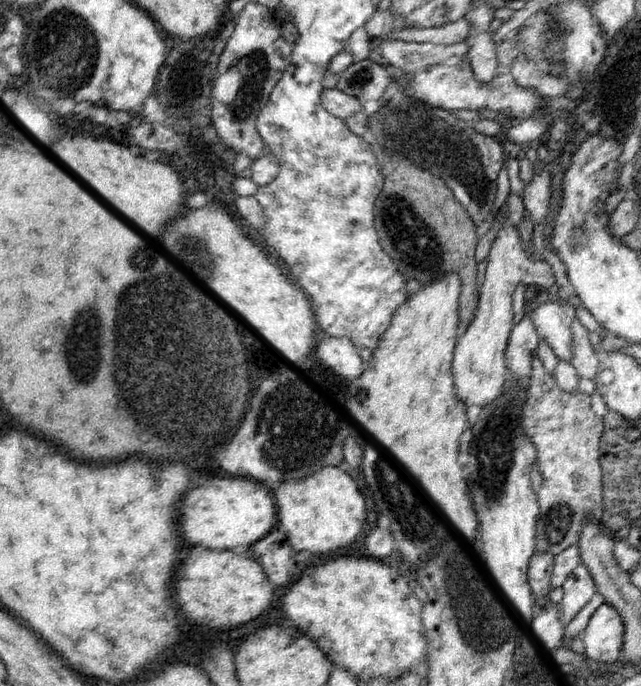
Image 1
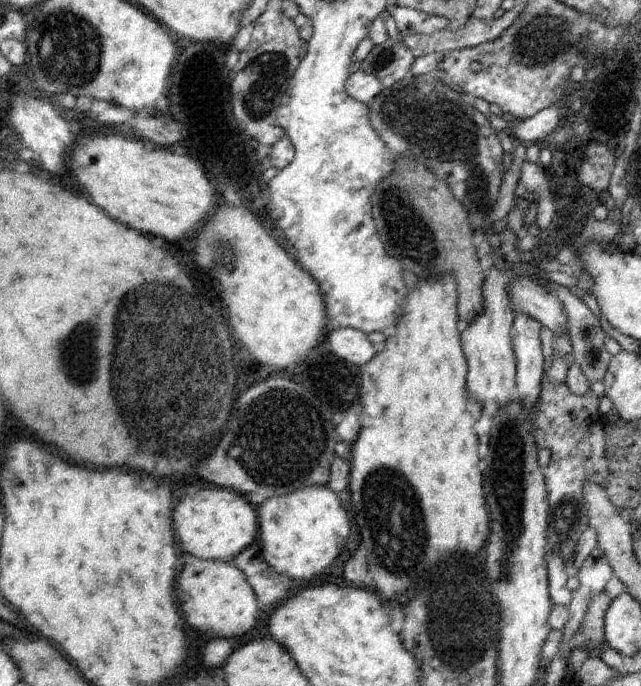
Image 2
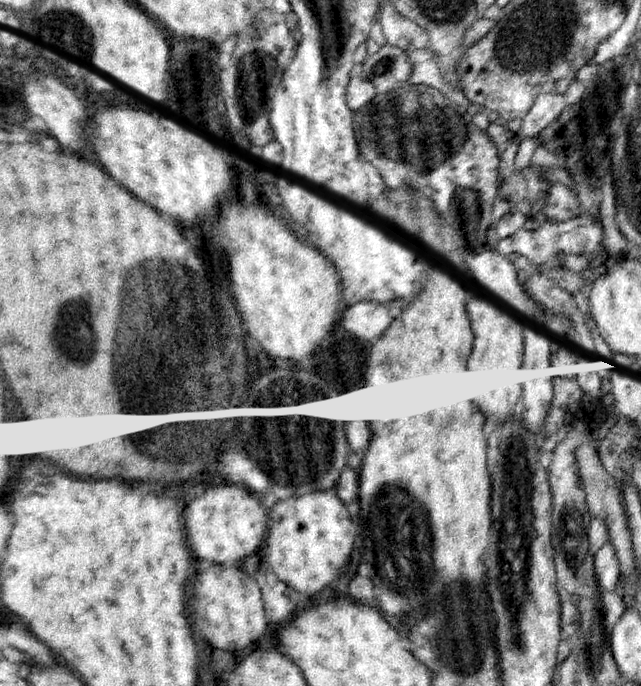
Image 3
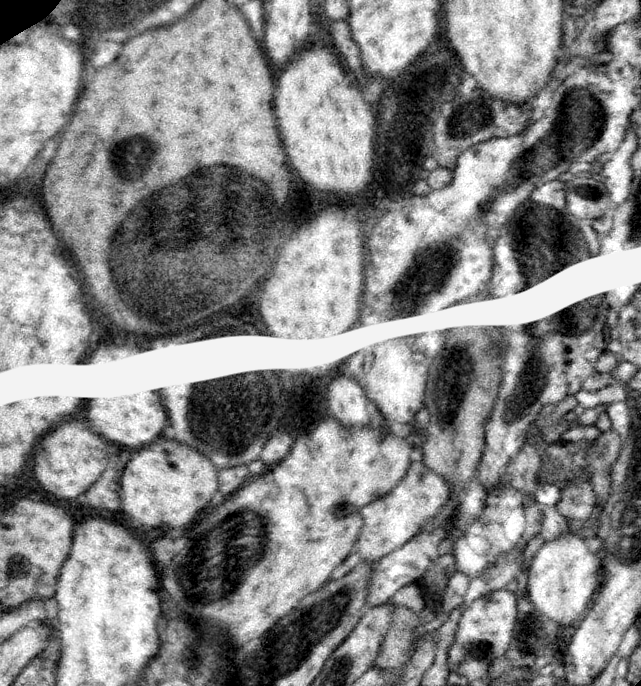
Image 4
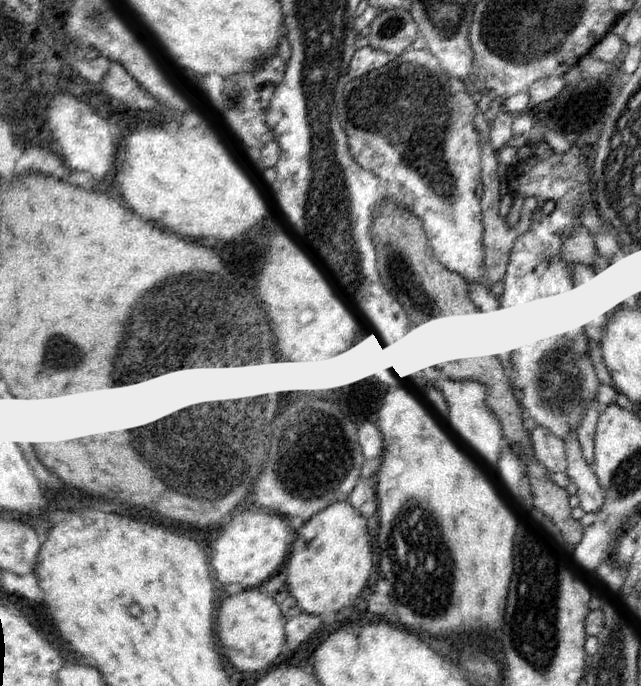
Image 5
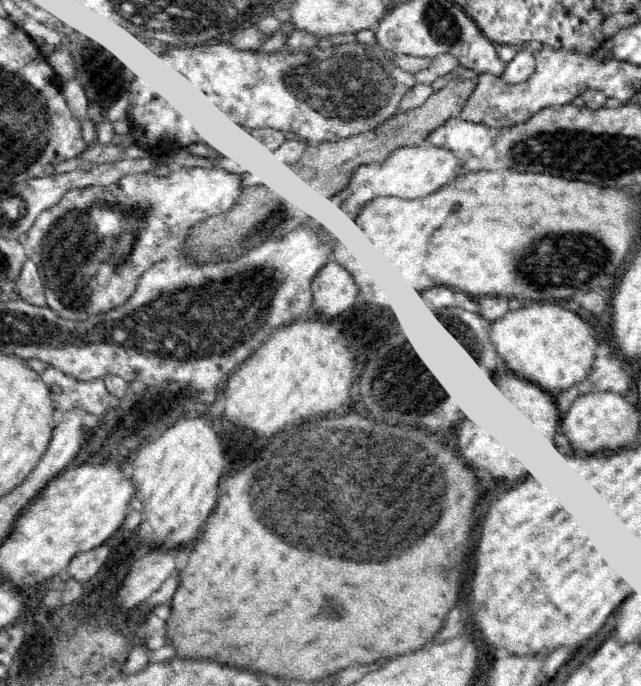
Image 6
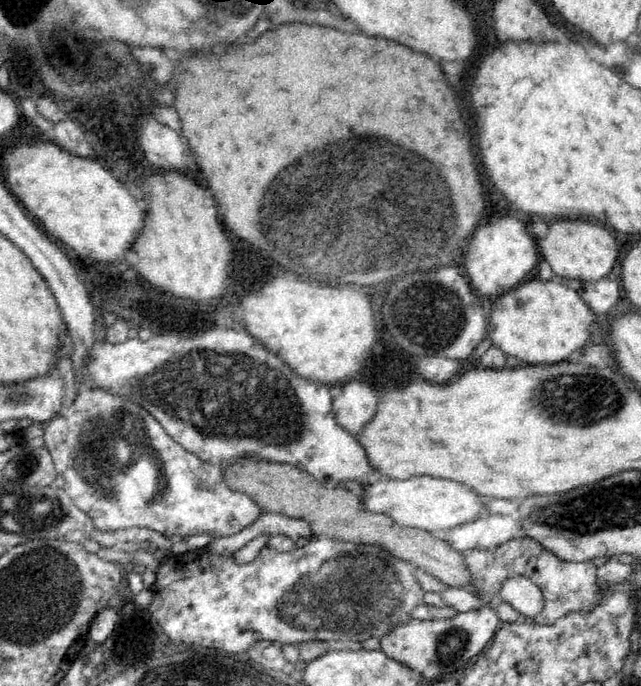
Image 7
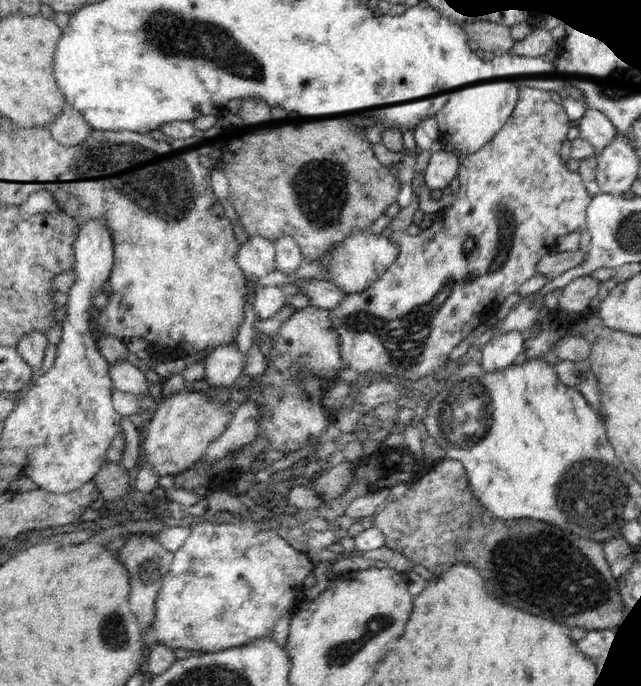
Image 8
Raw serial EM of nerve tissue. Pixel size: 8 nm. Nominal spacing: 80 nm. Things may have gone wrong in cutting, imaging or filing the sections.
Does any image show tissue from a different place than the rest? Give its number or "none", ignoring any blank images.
8

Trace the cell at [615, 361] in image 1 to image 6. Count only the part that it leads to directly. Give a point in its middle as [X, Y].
[429, 24]

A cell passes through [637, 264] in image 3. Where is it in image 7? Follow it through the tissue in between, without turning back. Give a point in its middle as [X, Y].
[367, 684]

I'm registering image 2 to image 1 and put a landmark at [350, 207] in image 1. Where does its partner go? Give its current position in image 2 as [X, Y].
[349, 188]

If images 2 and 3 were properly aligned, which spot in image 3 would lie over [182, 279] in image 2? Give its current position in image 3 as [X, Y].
[187, 260]

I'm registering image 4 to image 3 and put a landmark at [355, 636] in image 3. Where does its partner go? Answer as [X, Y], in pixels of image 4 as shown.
[132, 567]

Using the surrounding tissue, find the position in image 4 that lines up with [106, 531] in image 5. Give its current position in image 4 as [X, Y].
[27, 264]

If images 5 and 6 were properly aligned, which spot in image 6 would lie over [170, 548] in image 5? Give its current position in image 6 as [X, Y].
[495, 528]

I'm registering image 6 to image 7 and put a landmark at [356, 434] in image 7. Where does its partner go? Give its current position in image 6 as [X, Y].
[342, 257]

